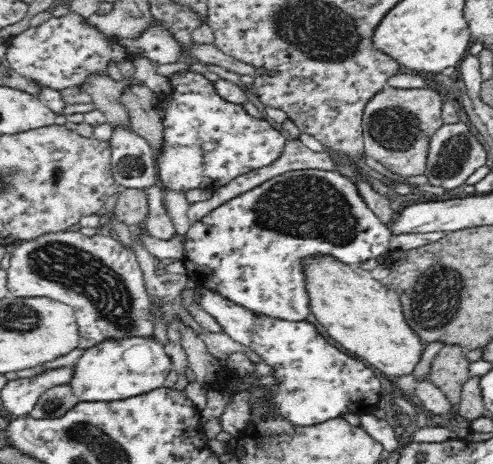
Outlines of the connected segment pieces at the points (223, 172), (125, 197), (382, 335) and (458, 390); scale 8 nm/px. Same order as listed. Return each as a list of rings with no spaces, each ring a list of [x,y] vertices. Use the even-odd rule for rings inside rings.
[[[180,70],[168,77],[168,82],[170,90],[156,94],[160,107],[165,111],[165,152],[160,156],[157,165],[163,188],[186,191],[199,188],[214,191],[241,174],[268,166],[278,158],[287,135],[269,119],[256,119],[242,105],[222,98],[215,82],[206,79],[204,74],[197,70]]]
[[[126,187],[118,194],[115,215],[128,225],[143,224],[150,214],[150,192],[146,189]]]
[[[321,258],[317,264],[310,264],[308,271],[311,312],[334,340],[348,352],[354,352],[376,366],[393,381],[413,374],[426,342],[406,321],[397,291],[375,280],[370,271],[356,265],[344,265],[334,258]]]
[[[447,344],[436,355],[429,380],[440,386],[457,404],[461,401],[464,383],[471,376],[470,365],[472,362],[466,357],[463,345]]]

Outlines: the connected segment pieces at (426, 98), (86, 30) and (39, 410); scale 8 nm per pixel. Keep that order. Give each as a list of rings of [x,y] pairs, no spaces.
[[[386,85],[366,102],[363,110],[363,152],[403,178],[427,171],[432,135],[443,125],[442,98],[432,89],[394,88]]]
[[[70,11],[68,14],[53,16],[37,27],[28,27],[24,32],[9,38],[5,50],[4,63],[10,65],[12,69],[21,74],[21,77],[30,81],[36,81],[44,89],[56,91],[83,86],[90,77],[109,77],[108,68],[110,64],[117,66],[126,61],[134,59],[146,59],[154,65],[174,64],[180,60],[184,48],[173,33],[172,26],[165,22],[164,18],[153,17],[151,22],[131,36],[117,36],[102,32],[98,27],[89,21],[88,17],[77,12]]]
[[[59,383],[43,391],[37,405],[29,412],[37,419],[60,418],[79,403],[70,384]]]

